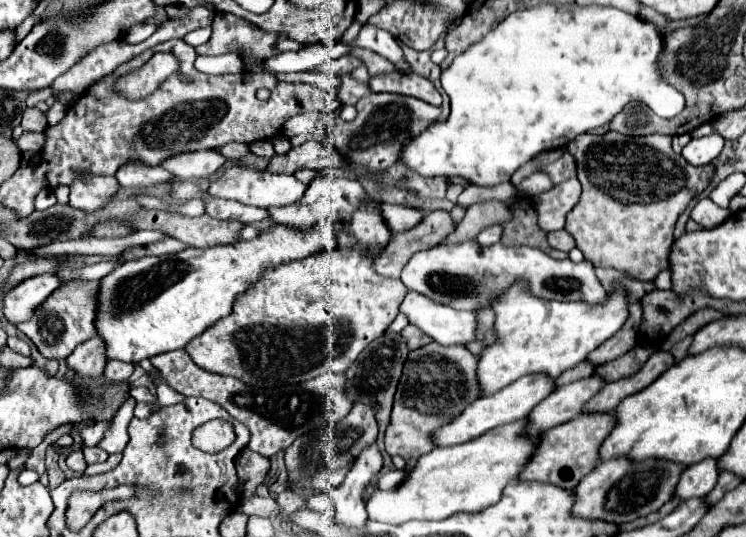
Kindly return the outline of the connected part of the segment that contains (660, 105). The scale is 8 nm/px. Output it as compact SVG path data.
M539 4L519 12L509 14L497 28L493 28L485 38L470 46L457 56L447 70L441 72L441 85L450 99L450 114L447 122L433 122L419 138L409 142L409 148L401 152L401 160L421 176L463 176L477 186L495 186L499 182L509 182L513 172L535 158L539 152L555 150L567 146L577 134L585 134L599 126L605 126L619 114L629 102L647 104L657 116L673 118L685 108L685 96L667 84L659 72L659 54L663 50L663 32L649 20L627 14L611 6L577 6L577 4Z

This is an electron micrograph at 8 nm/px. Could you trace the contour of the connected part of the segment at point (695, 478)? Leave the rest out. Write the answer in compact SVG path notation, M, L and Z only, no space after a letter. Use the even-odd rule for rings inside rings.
M705 458L703 462L697 462L685 470L675 496L683 500L689 500L693 496L707 496L717 484L719 474L721 470L717 466L717 458Z

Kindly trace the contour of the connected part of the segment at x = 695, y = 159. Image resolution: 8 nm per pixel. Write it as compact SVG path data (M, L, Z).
M709 134L703 138L691 138L691 142L683 148L683 158L693 166L711 164L721 154L723 144L725 144L725 140L719 134Z

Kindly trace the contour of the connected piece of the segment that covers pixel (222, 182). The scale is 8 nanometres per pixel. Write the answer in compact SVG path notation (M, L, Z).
M235 164L223 170L223 174L209 186L209 194L217 196L217 198L227 198L227 200L235 200L247 206L261 206L261 208L269 208L269 206L289 206L293 202L297 202L303 192L307 190L307 186L303 186L295 176L289 174L273 174L267 170L257 170L253 166L245 166L245 164Z

